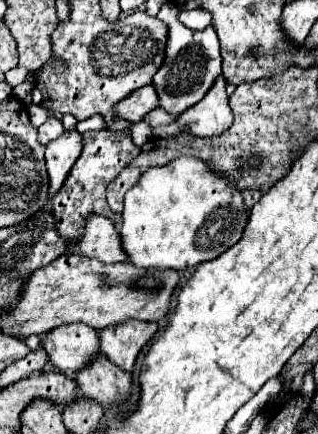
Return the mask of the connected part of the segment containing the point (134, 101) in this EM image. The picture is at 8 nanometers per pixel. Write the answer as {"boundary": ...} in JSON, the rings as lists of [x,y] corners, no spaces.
{"boundary":[[[148,84],[148,86],[142,86],[142,88],[130,92],[124,100],[120,100],[114,106],[114,112],[122,120],[140,122],[144,118],[144,114],[154,110],[156,106],[158,106],[158,96],[154,92],[154,86]]]}

